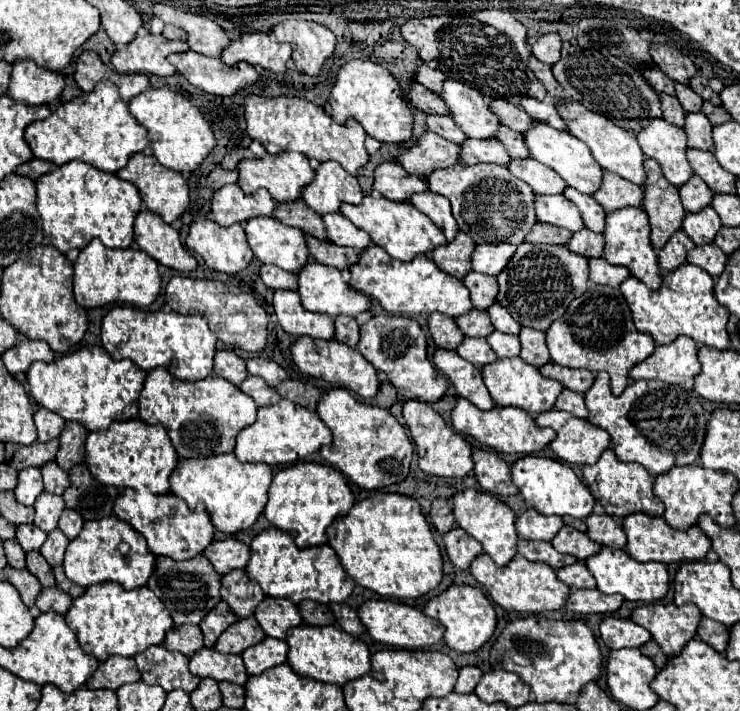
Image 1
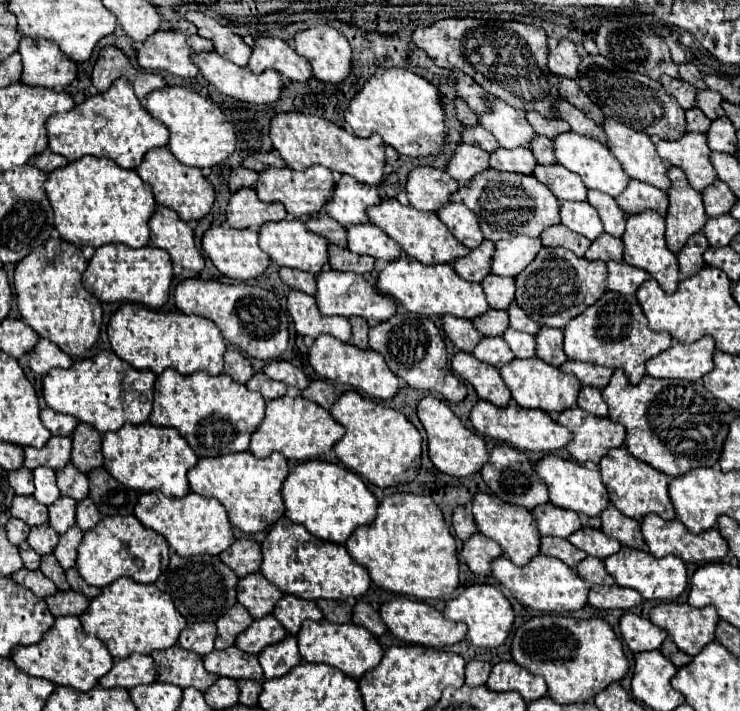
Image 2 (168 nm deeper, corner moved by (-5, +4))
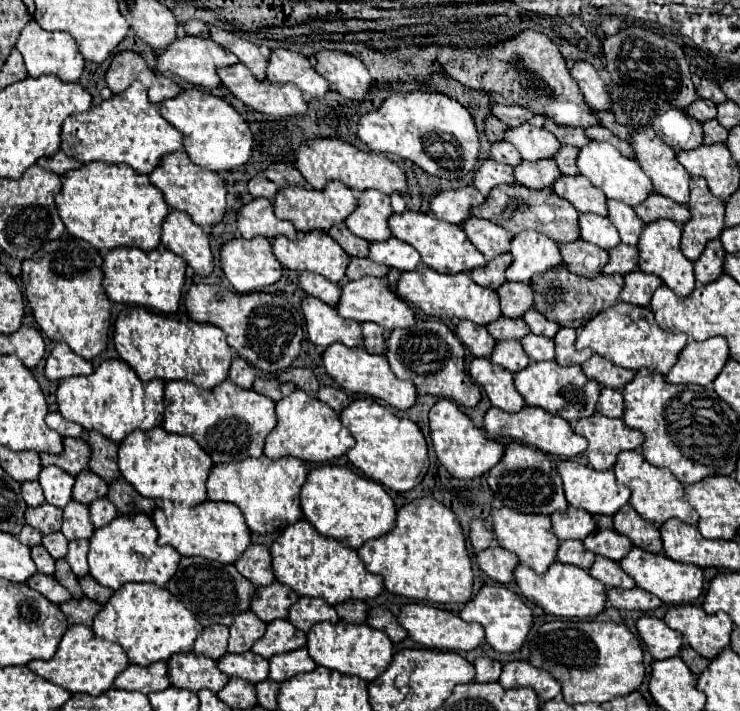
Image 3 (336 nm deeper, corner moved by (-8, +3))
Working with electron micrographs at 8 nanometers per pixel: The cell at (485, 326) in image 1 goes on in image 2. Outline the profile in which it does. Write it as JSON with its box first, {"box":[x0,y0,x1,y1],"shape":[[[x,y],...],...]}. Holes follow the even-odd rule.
{"box":[473,309,509,337],"shape":[[[489,309],[485,315],[479,315],[477,319],[473,319],[473,327],[475,327],[481,335],[485,335],[485,337],[501,335],[501,333],[509,327],[507,311]]]}

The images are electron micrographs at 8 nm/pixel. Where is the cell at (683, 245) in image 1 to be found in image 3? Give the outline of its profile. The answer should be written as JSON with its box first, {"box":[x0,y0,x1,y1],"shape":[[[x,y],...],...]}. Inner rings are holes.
{"box":[694,240,724,284],"shape":[[[712,240],[706,244],[706,250],[702,256],[694,262],[694,272],[696,272],[696,282],[698,284],[710,284],[718,280],[724,274],[724,246],[720,240]]]}

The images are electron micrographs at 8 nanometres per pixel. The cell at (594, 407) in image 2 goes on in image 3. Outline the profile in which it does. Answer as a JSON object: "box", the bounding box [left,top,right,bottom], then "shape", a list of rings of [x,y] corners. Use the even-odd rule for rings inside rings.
{"box":[596,388,624,418],"shape":[[[604,388],[602,394],[600,394],[596,410],[604,416],[610,416],[610,418],[622,418],[622,414],[624,414],[624,396],[622,396],[622,392],[614,390],[614,388]]]}

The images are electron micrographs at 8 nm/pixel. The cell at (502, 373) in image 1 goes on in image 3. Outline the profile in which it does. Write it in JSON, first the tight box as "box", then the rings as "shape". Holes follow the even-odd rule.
{"box":[514,362,602,424],"shape":[[[532,362],[528,368],[514,374],[514,384],[528,406],[544,408],[550,414],[562,416],[570,424],[576,424],[580,418],[596,414],[596,404],[602,386],[596,380],[586,378],[582,366],[560,366],[558,362]]]}

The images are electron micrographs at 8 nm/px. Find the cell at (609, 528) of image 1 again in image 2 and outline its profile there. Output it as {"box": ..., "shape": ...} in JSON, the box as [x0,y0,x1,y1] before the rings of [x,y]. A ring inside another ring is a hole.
{"box":[601,505,647,551],"shape":[[[611,505],[601,513],[601,531],[617,539],[621,545],[629,545],[633,549],[643,549],[643,551],[647,549],[639,529],[639,521],[625,517],[621,511],[617,511]]]}

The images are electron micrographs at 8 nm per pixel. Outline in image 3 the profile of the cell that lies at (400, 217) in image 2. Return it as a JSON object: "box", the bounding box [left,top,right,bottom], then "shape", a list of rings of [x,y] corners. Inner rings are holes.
{"box":[388,210,488,274],"shape":[[[406,210],[404,214],[390,216],[388,222],[390,222],[392,236],[410,244],[410,246],[414,246],[420,252],[422,262],[436,272],[458,274],[458,272],[470,272],[474,268],[480,268],[480,266],[488,264],[488,260],[476,250],[476,246],[472,246],[472,242],[464,234],[462,226],[448,224],[448,222],[444,222],[444,220],[440,220],[432,214],[410,212],[410,210]]]}

